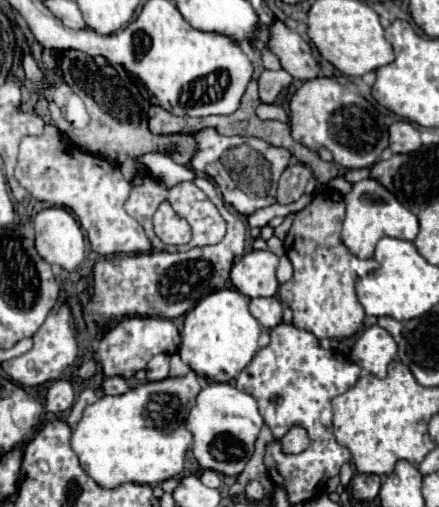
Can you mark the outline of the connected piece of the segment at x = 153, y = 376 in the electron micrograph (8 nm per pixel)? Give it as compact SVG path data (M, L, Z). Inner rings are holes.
M168 354L154 356L146 366L146 380L150 380L150 382L152 380L164 380L168 376L168 368L170 368L168 360L170 360Z

